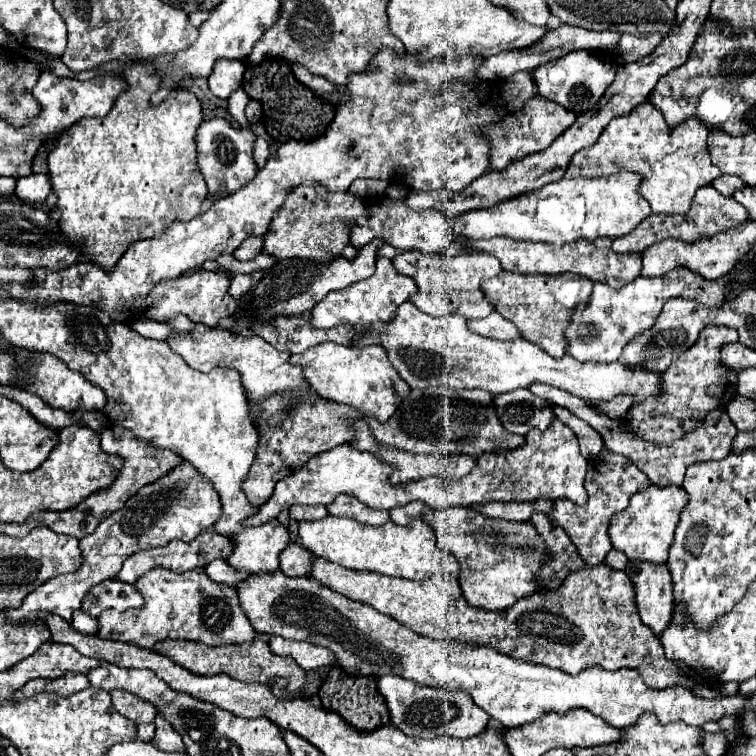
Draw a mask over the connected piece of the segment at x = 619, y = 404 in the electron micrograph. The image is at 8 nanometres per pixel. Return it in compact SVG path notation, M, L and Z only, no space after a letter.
M618 396L616 400L612 400L612 404L600 404L596 406L600 412L604 412L606 416L612 418L624 418L624 414L628 412L628 408L632 406L632 400L628 400L628 396Z

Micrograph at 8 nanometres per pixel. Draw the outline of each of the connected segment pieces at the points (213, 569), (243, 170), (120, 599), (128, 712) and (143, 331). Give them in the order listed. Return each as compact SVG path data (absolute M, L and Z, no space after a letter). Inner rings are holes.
M214 560L214 562L210 562L204 570L206 570L206 574L208 574L214 582L228 584L228 586L238 586L238 584L248 576L248 572L238 572L238 570L232 568L226 560Z
M210 118L198 130L198 166L208 184L208 194L232 194L256 176L256 162L252 160L254 134L248 128L236 130L224 118Z
M104 580L102 584L90 588L90 592L84 598L82 610L92 618L98 618L102 610L108 608L124 612L128 608L140 608L140 606L144 606L144 598L134 584L126 584L120 580Z
M112 690L110 698L112 698L114 708L122 716L130 718L136 724L154 722L154 718L156 718L156 712L158 712L156 706L152 702L146 702L146 700L138 698L136 694L130 694L130 692L124 692L124 690Z
M140 318L140 320L132 322L130 326L132 326L132 330L138 332L140 336L152 338L152 340L164 340L164 338L168 338L168 336L172 334L172 328L168 328L168 324L154 322L154 320L148 320L148 318L146 318L146 320Z

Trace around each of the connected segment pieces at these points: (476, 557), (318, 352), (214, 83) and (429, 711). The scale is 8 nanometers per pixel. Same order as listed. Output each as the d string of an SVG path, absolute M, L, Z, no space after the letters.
M410 502L406 506L392 508L390 520L400 524L404 514L410 514L410 520L424 520L434 530L438 546L446 552L452 552L462 568L468 568L468 574L460 574L460 586L470 604L488 610L510 608L540 588L536 582L536 572L550 560L550 554L544 546L544 538L538 534L532 522L488 518L472 508L462 506L434 510L424 502Z
M322 342L308 348L308 352L292 354L290 364L300 364L304 368L304 380L322 398L348 404L368 416L378 418L380 422L386 422L410 392L410 386L400 378L380 346L344 348L340 344Z
M218 60L214 64L212 74L208 76L212 94L226 100L234 90L240 88L242 74L244 74L244 64L240 60Z
M396 674L382 676L378 680L378 690L384 696L392 724L402 730L408 736L416 738L436 738L436 736L454 736L460 740L478 736L482 730L486 730L490 716L482 708L478 708L472 698L466 692L450 692L444 688L430 688L420 686L416 682L408 682Z

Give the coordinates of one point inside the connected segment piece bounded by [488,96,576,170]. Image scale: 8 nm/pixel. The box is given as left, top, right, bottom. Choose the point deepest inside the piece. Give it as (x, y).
(533, 129)

